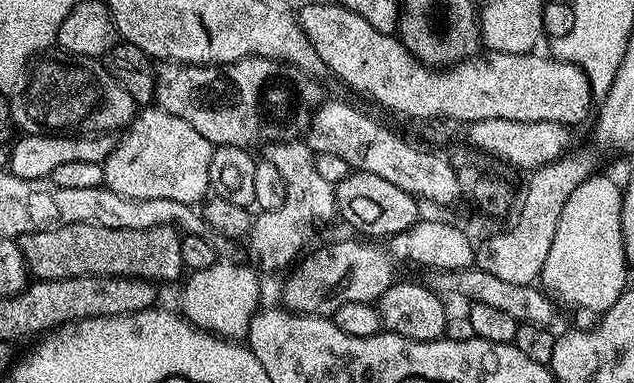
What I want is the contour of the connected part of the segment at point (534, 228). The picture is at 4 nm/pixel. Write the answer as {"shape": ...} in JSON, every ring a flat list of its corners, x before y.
{"shape":[[567,152,556,161,531,171,518,220,512,230,504,233,495,231,477,243,474,263,477,269,509,284,533,285,541,277,567,197,595,173,593,156,575,152]]}

